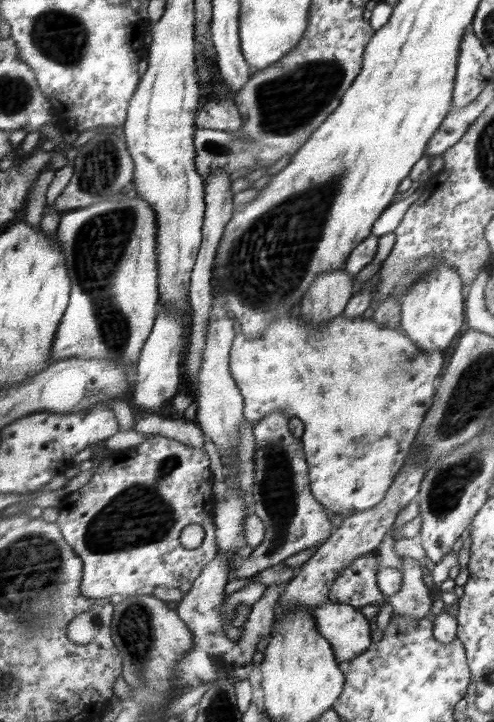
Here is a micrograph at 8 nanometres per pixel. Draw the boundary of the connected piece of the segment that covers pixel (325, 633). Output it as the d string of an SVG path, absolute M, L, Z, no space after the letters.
M330 602L324 607L317 606L313 616L322 637L333 645L342 662L364 654L372 645L368 619L353 606Z

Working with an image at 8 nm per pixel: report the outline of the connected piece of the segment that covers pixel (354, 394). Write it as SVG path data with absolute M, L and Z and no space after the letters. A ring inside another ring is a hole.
M290 314L282 317L282 322L272 323L261 335L248 340L242 333L235 333L235 337L229 354L229 368L232 379L236 382L236 387L240 390L244 399L243 416L248 421L259 422L262 418L270 416L274 411L284 411L288 418L298 418L304 424L304 433L301 436L303 451L309 468L309 481L311 494L331 515L340 514L344 517L353 515L355 512L362 512L368 508L376 507L388 494L393 480L400 474L401 468L405 466L405 460L411 452L412 443L418 434L418 429L424 421L424 416L428 413L428 408L432 404L434 396L434 380L438 378L442 366L444 366L444 356L442 351L436 349L426 351L419 348L416 341L399 328L386 328L373 319L367 320L363 317L349 318L338 315L332 322L328 322L322 328L312 330L314 326L308 324L300 317L293 318Z

